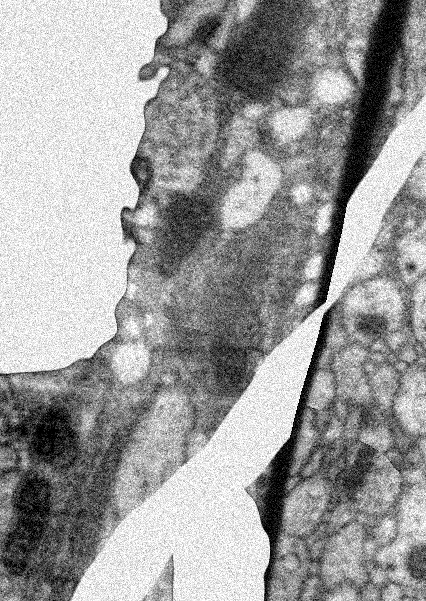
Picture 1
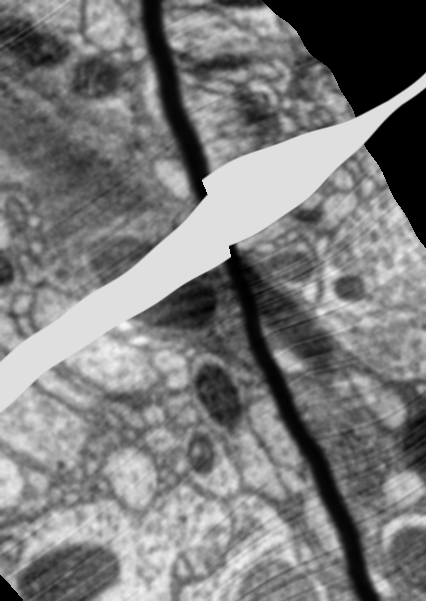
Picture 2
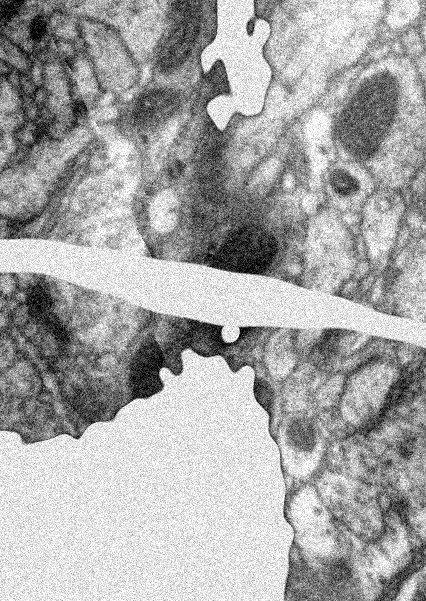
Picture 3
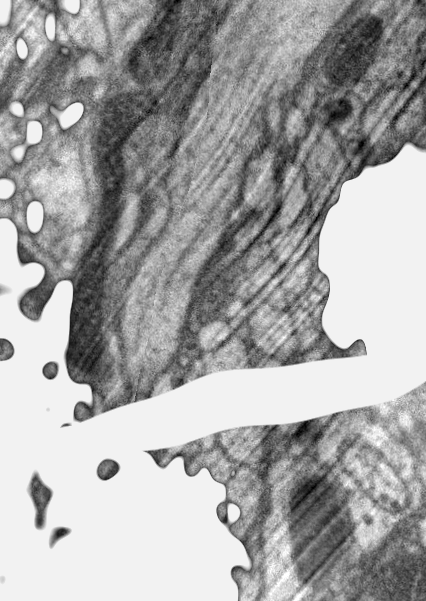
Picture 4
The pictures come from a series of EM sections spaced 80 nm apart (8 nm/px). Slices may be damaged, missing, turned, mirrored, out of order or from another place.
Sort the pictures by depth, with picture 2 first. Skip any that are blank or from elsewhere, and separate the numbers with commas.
2, 3, 1, 4

